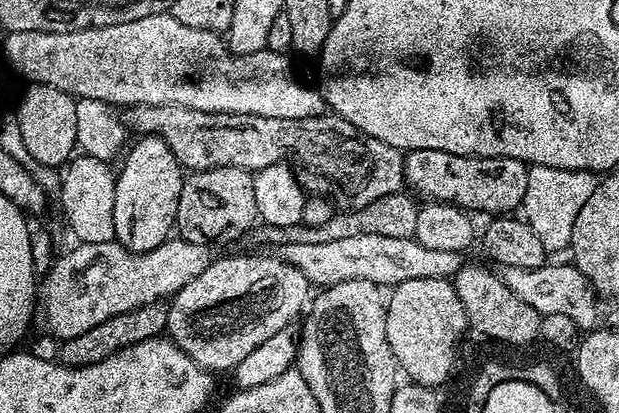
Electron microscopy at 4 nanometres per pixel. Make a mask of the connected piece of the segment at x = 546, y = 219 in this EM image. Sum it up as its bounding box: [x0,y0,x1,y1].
[521,165,597,255]

